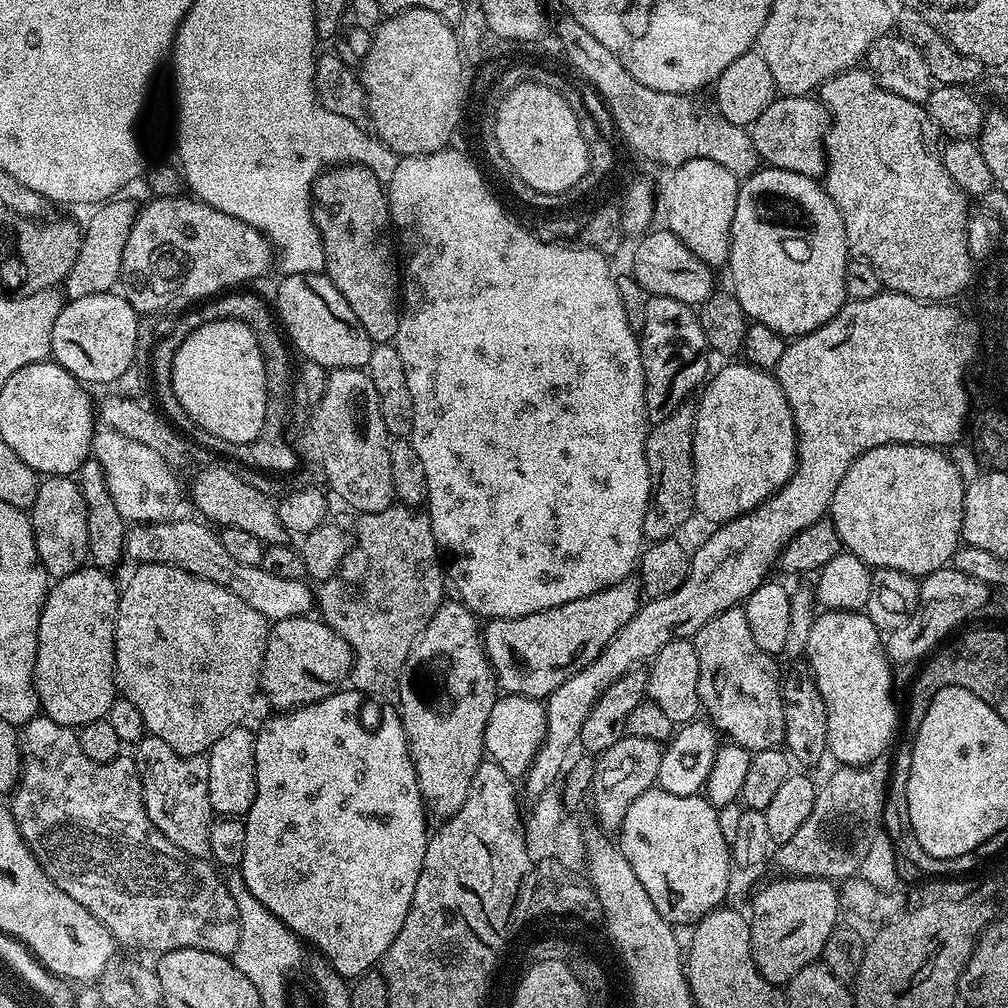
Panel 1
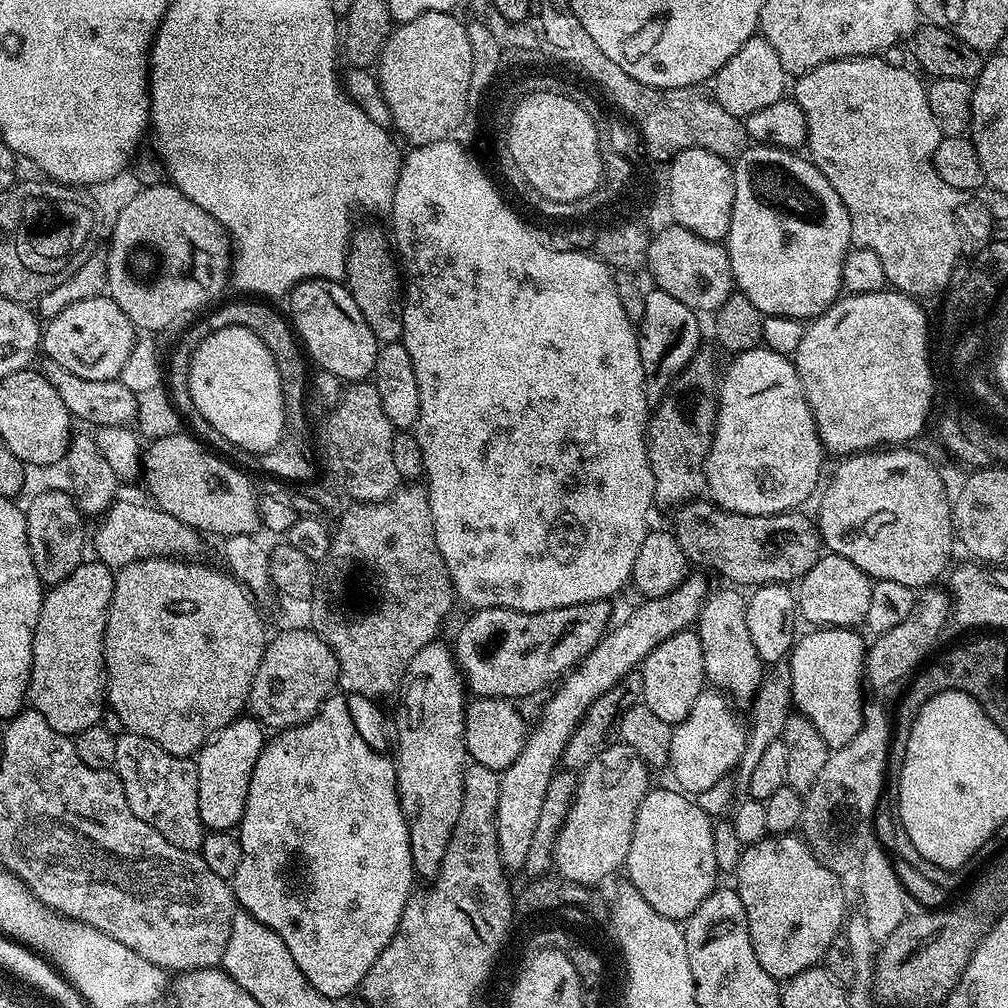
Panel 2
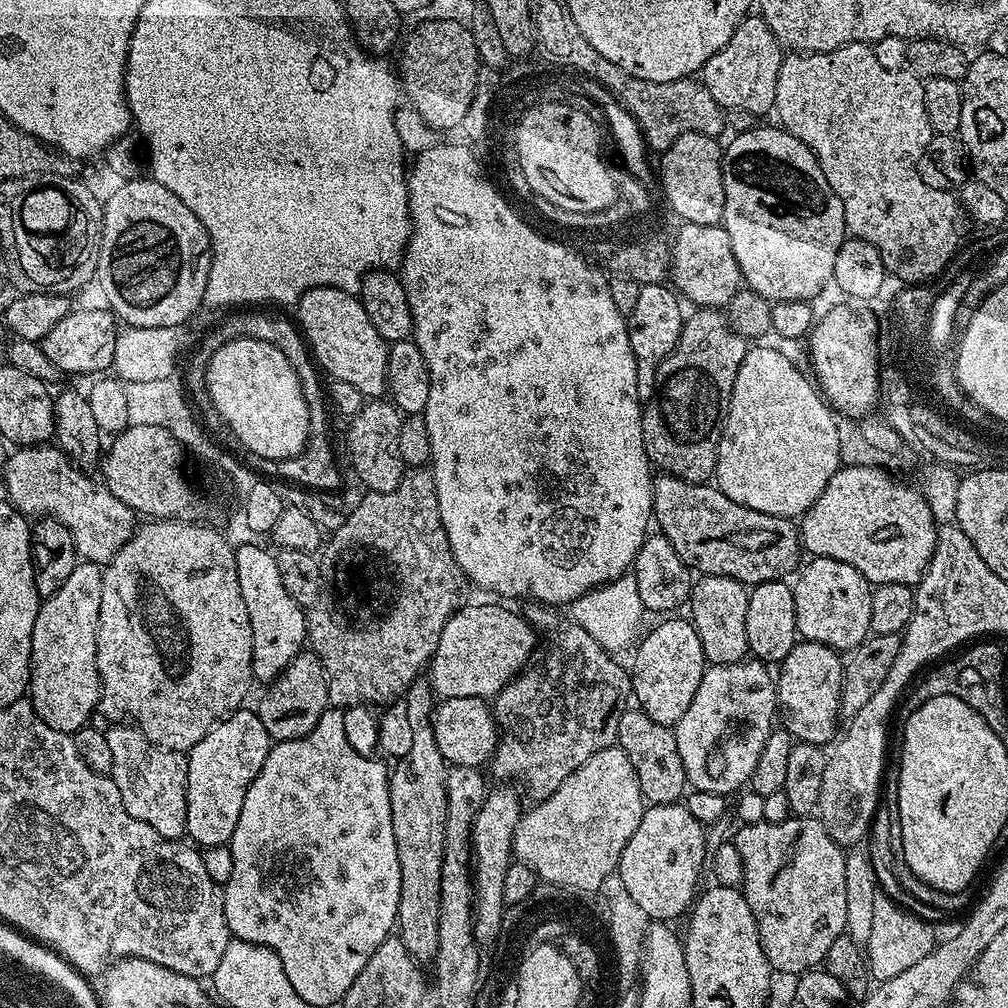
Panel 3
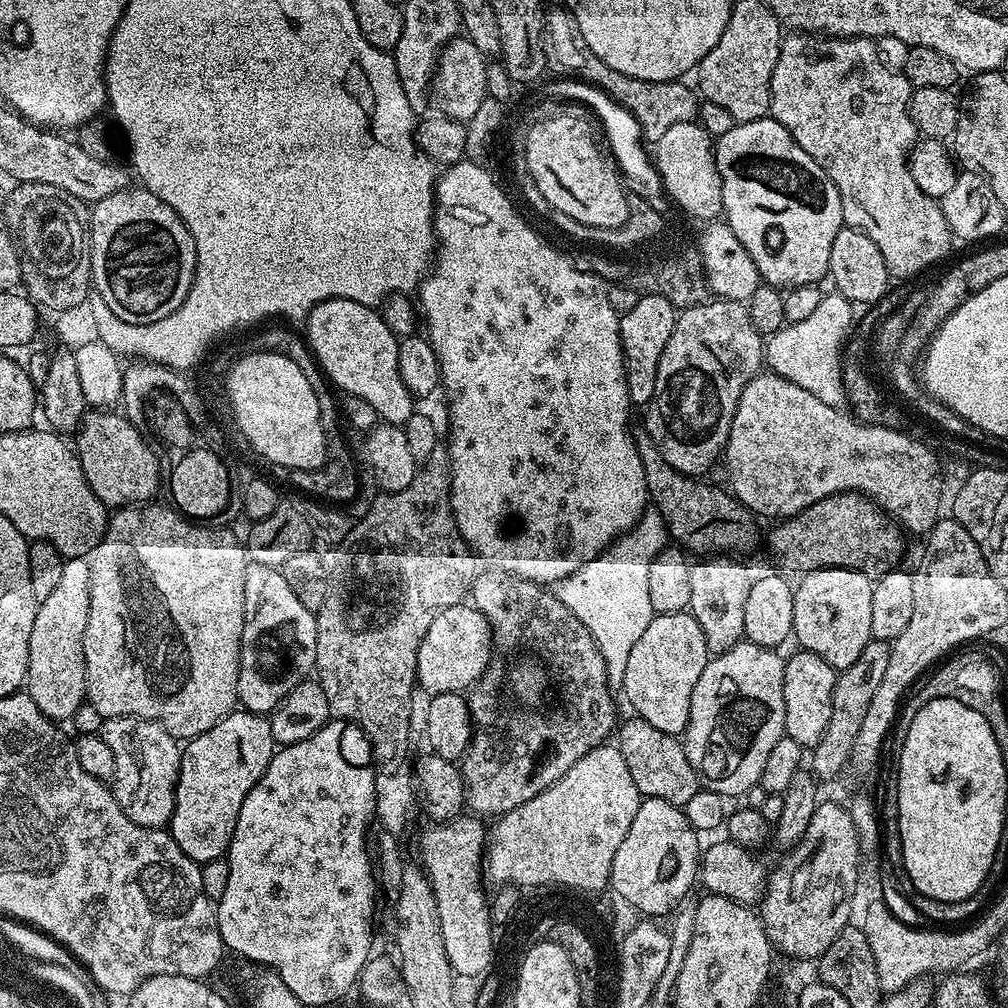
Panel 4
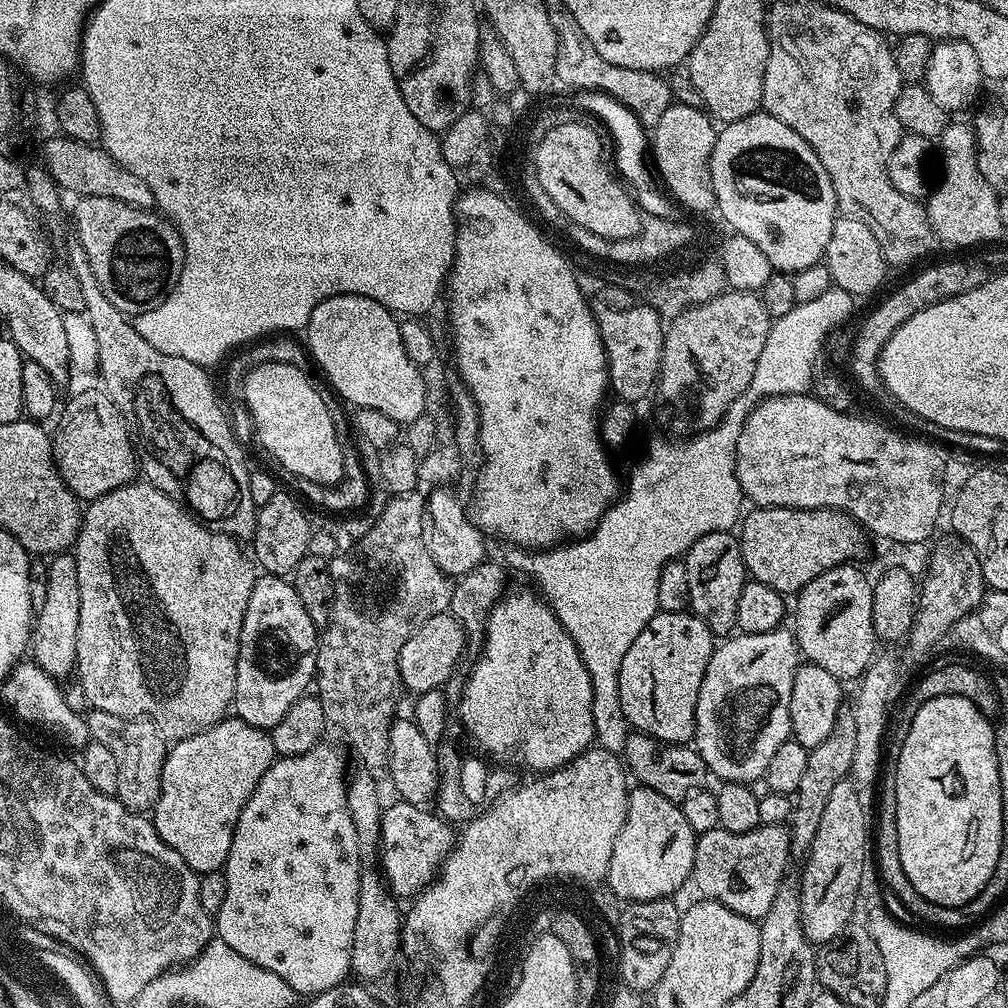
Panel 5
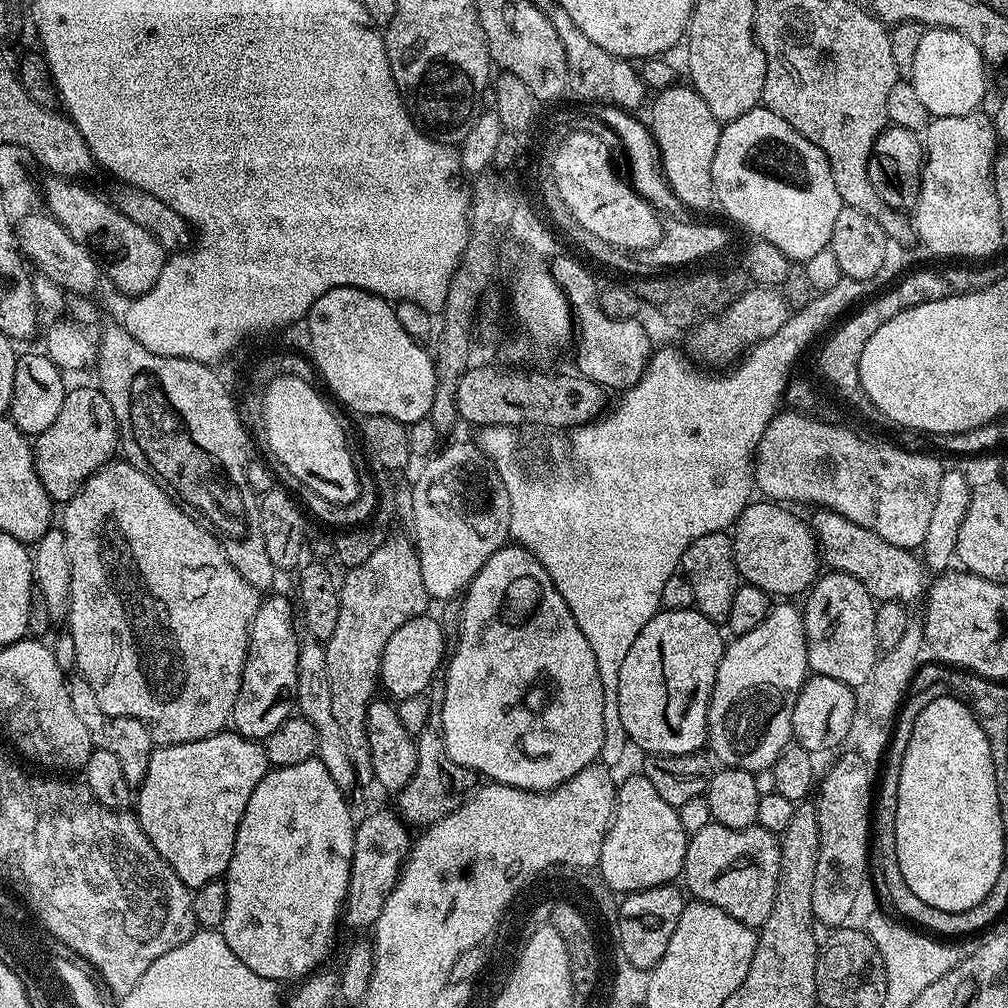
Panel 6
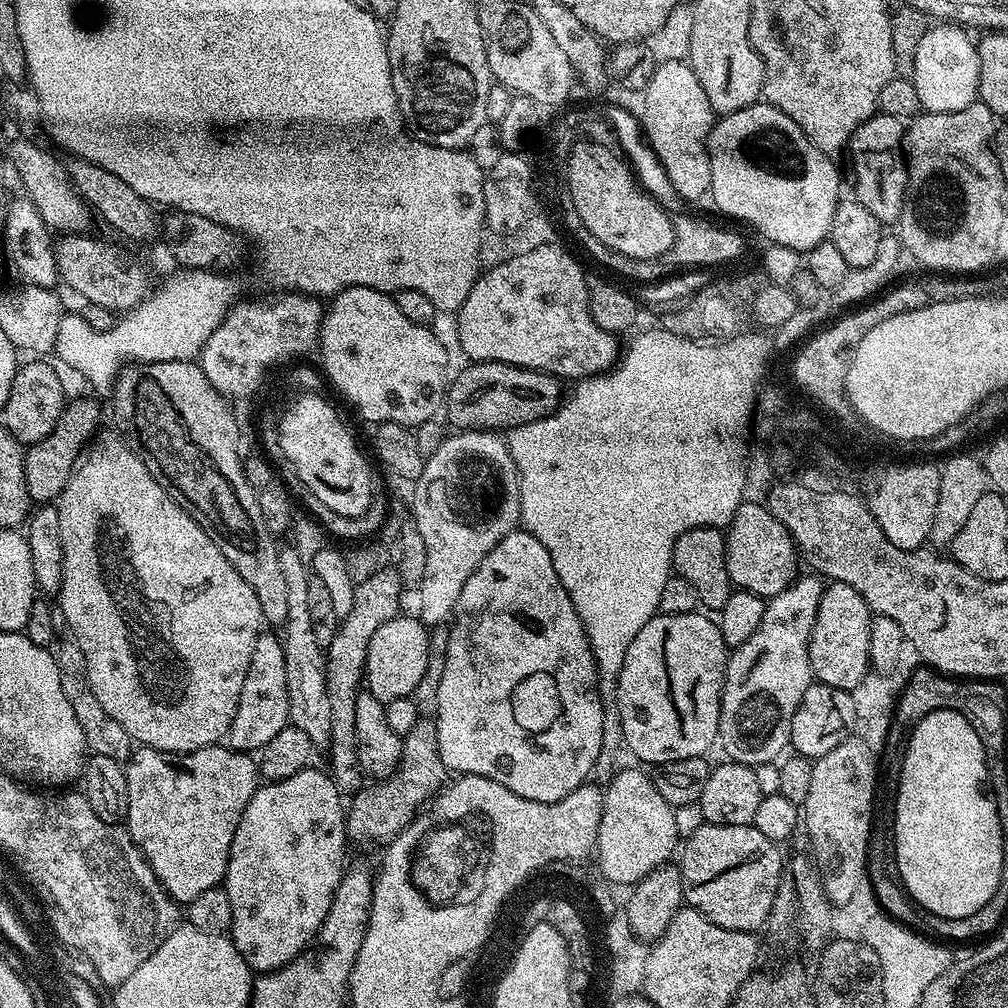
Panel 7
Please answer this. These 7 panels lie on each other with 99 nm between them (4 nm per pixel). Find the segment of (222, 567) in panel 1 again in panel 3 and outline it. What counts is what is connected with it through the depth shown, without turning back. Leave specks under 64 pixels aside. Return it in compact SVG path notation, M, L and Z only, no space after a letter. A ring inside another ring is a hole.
M51 443L17 447L9 455L8 467L3 469L2 476L8 503L26 517L45 516L62 522L74 538L81 561L107 564L137 530L138 513L126 506L122 498L114 498L99 479L91 480L85 469L77 468L70 456Z

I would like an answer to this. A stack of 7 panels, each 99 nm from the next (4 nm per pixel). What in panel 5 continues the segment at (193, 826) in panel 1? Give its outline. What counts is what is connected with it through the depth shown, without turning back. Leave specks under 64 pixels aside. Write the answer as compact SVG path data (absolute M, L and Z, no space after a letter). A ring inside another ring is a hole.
M92 708L89 713L86 716L89 737L102 742L102 746L110 746L110 751L118 762L116 799L121 800L132 812L147 813L156 805L160 793L162 766L164 759L168 757L169 741L151 720L106 714L106 710L97 708Z

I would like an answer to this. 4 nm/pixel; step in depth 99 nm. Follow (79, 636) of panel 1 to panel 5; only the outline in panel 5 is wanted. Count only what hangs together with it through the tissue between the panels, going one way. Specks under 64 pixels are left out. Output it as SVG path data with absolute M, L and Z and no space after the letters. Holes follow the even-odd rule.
M56 554L47 561L46 602L35 613L30 641L31 659L57 682L64 682L76 670L78 654L78 566L72 554Z

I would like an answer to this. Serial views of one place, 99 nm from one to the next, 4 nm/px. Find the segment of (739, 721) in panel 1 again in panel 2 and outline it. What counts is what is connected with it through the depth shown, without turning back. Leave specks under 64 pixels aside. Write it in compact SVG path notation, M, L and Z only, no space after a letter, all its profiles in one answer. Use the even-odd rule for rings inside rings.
M724 586L720 593L709 595L700 612L698 635L702 642L702 658L707 683L713 689L727 694L733 701L751 701L760 689L766 675L766 665L758 650L754 650L754 641L750 639L750 630L746 630L746 600L739 596L737 589Z

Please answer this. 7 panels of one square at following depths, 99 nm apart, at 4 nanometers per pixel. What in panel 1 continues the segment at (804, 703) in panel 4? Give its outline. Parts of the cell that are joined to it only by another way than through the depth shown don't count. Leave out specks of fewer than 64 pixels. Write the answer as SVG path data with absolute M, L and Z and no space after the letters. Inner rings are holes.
M821 611L810 626L806 664L816 679L821 698L824 699L828 752L837 760L835 763L840 766L868 766L873 763L871 760L875 756L882 755L884 751L887 753L897 735L898 720L896 724L896 704L892 701L894 668L888 659L881 629L876 628L874 622L863 611Z

